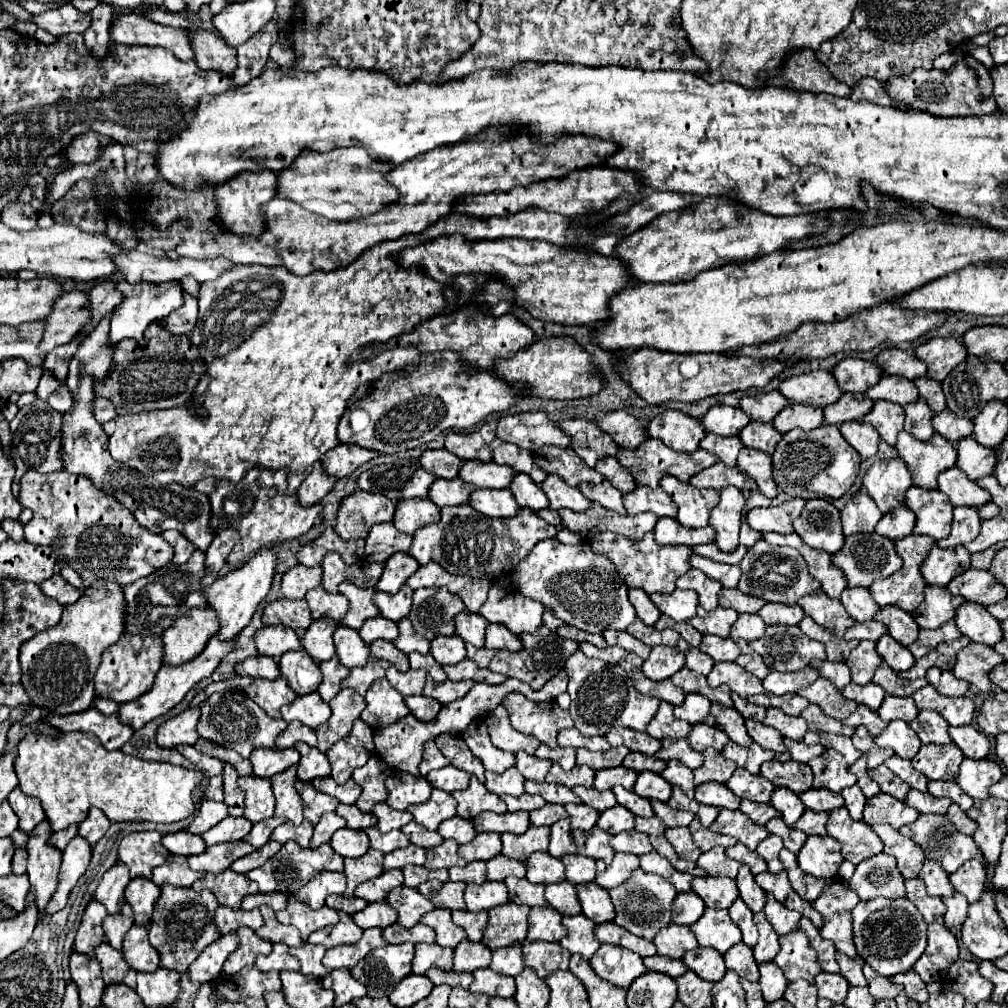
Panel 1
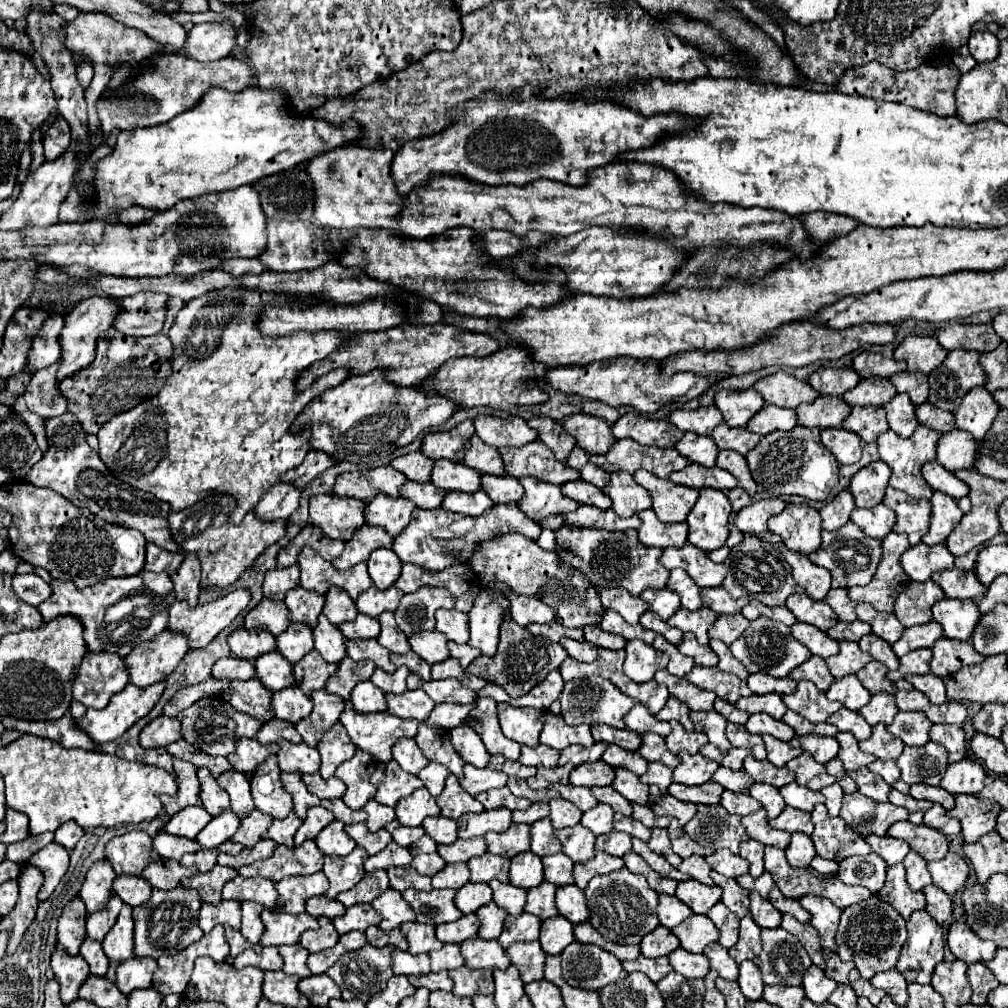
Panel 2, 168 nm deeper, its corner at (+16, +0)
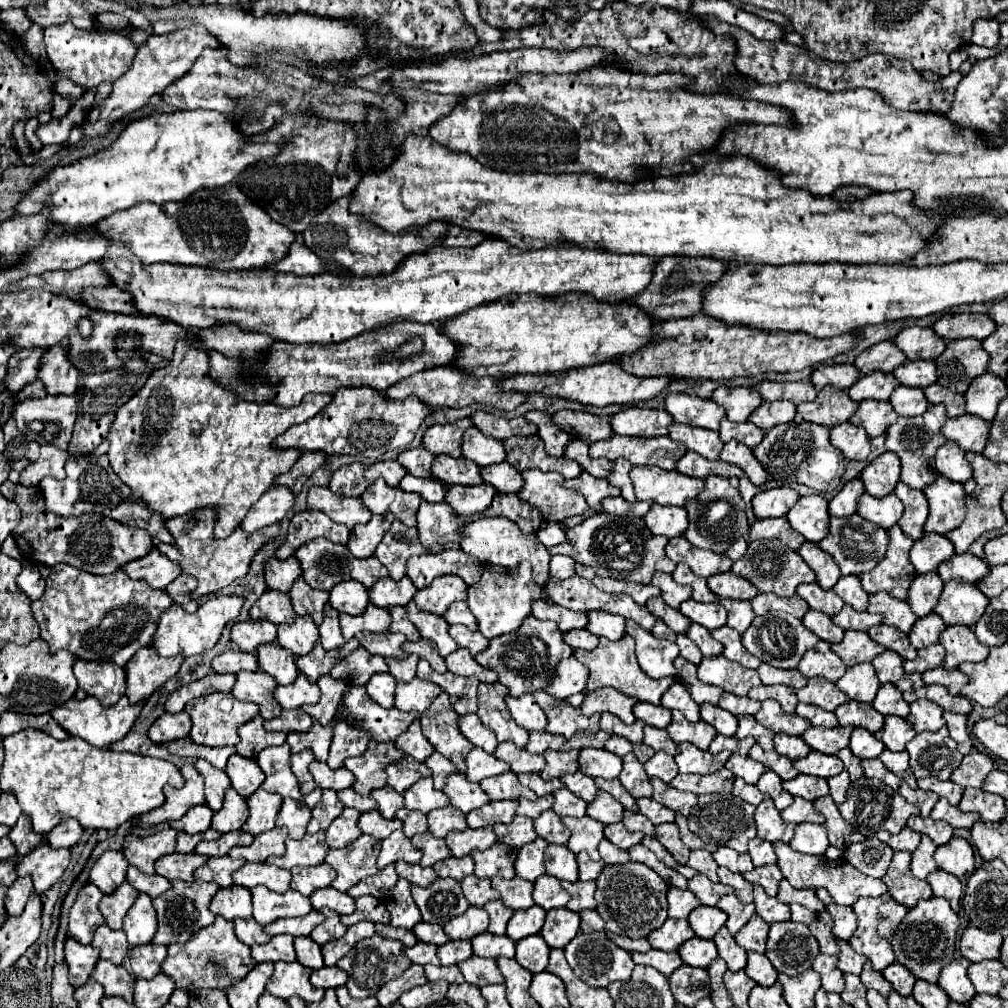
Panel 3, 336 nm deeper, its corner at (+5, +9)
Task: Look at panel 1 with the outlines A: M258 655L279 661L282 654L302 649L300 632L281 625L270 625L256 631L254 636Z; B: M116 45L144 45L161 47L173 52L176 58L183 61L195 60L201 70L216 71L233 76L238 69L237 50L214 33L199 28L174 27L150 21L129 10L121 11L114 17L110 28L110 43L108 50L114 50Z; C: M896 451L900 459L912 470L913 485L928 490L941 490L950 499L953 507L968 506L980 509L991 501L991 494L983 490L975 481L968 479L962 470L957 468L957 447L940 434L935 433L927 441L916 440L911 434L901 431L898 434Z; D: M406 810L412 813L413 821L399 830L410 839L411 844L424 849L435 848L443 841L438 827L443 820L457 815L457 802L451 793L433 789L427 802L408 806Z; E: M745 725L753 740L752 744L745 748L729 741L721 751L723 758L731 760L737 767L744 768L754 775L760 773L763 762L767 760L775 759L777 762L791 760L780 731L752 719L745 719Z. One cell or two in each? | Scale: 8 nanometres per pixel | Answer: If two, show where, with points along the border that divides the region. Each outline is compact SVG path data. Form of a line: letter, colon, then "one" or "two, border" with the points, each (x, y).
A: one
B: two, border (191, 28), (191, 48), (195, 59)
C: two, border (955, 466), (944, 469), (937, 476), (937, 488)
D: two, border (413, 821), (417, 821), (430, 830), (437, 831)
E: two, border (753, 741), (759, 743), (764, 748), (769, 748), (775, 758)

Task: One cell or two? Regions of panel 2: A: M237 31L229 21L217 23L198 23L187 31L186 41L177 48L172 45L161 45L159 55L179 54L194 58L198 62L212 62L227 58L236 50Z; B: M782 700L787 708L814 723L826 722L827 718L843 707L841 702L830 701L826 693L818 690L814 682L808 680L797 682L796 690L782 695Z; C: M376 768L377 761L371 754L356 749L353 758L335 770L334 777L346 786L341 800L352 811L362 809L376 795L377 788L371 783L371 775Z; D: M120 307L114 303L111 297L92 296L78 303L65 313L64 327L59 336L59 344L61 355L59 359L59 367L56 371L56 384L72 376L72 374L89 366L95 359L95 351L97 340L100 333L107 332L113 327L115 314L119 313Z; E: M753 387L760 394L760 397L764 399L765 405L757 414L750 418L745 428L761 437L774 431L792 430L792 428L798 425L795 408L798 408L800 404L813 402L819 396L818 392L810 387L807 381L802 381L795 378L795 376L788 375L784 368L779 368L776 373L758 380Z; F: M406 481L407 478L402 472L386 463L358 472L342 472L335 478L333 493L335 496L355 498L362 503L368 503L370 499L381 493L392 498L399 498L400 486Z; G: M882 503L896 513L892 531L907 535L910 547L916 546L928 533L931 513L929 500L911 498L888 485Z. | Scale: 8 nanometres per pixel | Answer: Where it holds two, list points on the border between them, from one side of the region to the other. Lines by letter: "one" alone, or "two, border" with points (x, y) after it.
A: one
B: one
C: one
D: one
E: two, border (765, 405), (769, 403), (794, 409)
F: one
G: one

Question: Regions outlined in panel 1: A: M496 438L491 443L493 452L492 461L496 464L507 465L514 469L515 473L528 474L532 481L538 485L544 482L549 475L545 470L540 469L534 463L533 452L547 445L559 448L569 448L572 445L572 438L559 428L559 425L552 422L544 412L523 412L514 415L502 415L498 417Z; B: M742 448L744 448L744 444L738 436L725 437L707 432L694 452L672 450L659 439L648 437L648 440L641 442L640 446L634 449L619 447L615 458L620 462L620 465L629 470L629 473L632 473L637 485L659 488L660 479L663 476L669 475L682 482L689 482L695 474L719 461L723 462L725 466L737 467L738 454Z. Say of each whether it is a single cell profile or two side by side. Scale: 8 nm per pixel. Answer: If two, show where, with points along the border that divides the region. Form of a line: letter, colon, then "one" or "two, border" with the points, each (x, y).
A: two, border (496, 437), (514, 443), (519, 447), (524, 447), (532, 452)
B: two, border (698, 447), (710, 451), (719, 460)

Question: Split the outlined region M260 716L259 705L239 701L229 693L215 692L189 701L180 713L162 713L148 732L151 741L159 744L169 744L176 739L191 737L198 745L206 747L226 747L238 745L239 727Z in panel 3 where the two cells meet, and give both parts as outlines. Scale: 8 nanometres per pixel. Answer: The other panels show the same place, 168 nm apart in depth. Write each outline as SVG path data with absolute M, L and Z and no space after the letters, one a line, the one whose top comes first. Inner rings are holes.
M215 692L189 701L184 708L192 721L192 729L189 737L194 739L198 745L206 747L226 747L238 745L239 727L247 722L253 721L260 716L259 705L251 702L239 701L229 693Z
M185 710L180 713L162 713L148 732L151 741L159 744L169 744L176 739L188 737L192 729L191 717Z

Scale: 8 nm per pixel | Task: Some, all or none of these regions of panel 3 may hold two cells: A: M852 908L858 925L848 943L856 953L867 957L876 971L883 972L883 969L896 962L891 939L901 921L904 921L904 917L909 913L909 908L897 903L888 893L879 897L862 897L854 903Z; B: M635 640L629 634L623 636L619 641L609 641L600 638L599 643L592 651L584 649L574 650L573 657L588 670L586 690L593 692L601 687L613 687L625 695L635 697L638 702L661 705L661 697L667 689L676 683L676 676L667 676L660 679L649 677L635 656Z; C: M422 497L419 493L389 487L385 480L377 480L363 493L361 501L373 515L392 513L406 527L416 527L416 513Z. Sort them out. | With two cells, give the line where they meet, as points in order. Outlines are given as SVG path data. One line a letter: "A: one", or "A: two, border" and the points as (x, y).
A: one
B: one
C: one

